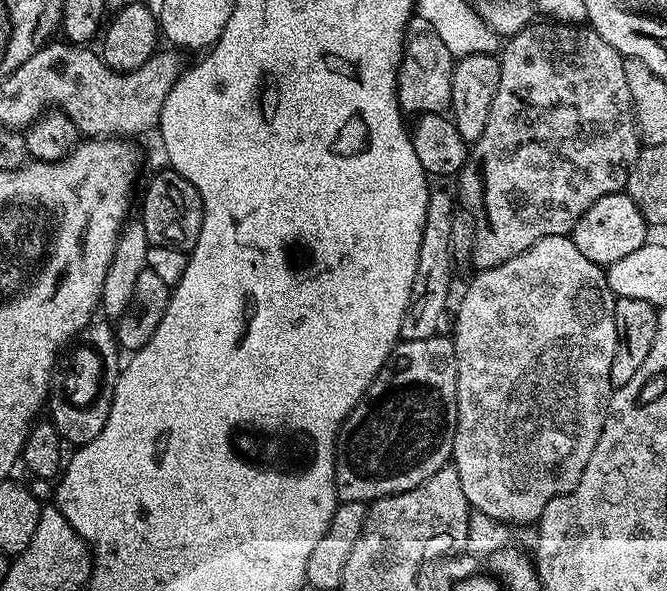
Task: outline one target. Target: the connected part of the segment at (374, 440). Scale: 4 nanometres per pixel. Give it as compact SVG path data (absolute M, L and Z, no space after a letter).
M437 334L430 338L422 338L421 340L400 340L396 347L392 349L388 355L388 361L382 366L382 370L378 370L378 374L374 378L374 382L370 382L370 386L366 390L364 397L358 402L358 406L354 406L354 410L344 420L344 424L340 427L340 433L336 436L336 495L341 501L349 500L350 502L358 502L363 500L371 502L380 500L383 496L393 496L399 492L410 490L414 486L418 486L422 482L426 482L426 478L430 478L444 464L449 463L452 459L452 443L454 442L454 434L456 433L456 347L452 345L451 339L447 335Z

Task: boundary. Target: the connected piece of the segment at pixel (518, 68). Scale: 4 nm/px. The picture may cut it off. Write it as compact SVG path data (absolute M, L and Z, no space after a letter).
M533 22L527 24L522 31L516 32L512 36L507 37L506 43L503 45L502 51L499 53L500 61L500 77L498 78L498 90L494 94L494 102L490 102L490 118L486 118L486 130L482 130L482 138L478 138L475 144L468 149L468 160L464 163L464 167L458 173L458 181L460 180L460 196L458 192L458 200L464 203L467 219L472 225L472 243L470 251L472 251L473 269L493 268L502 262L506 262L510 258L514 258L514 254L522 254L522 250L526 250L530 246L534 246L534 242L538 242L547 236L567 236L571 233L573 226L578 222L578 218L582 218L582 214L586 210L590 210L590 206L594 206L594 202L598 202L598 198L602 198L611 192L619 192L628 183L628 171L632 165L638 151L638 129L636 126L636 118L632 110L632 99L630 98L630 90L626 86L626 76L624 70L625 57L620 55L618 50L614 50L614 46L610 46L610 42L606 42L606 38L602 38L591 26L581 26L580 24L562 24L559 22L544 22L548 24L539 24Z

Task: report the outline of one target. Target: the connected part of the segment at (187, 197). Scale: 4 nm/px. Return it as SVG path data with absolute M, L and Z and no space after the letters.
M171 170L156 172L144 188L144 201L139 201L138 222L146 230L146 238L151 246L170 246L174 250L191 252L198 242L202 230L204 207L198 190L182 174Z

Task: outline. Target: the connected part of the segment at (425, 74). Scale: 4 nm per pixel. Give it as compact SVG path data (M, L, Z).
M413 15L404 29L404 53L400 56L400 66L396 70L396 97L401 109L408 114L447 113L452 107L453 63L450 50L446 50L442 38L438 38L434 26L430 26L426 18Z

